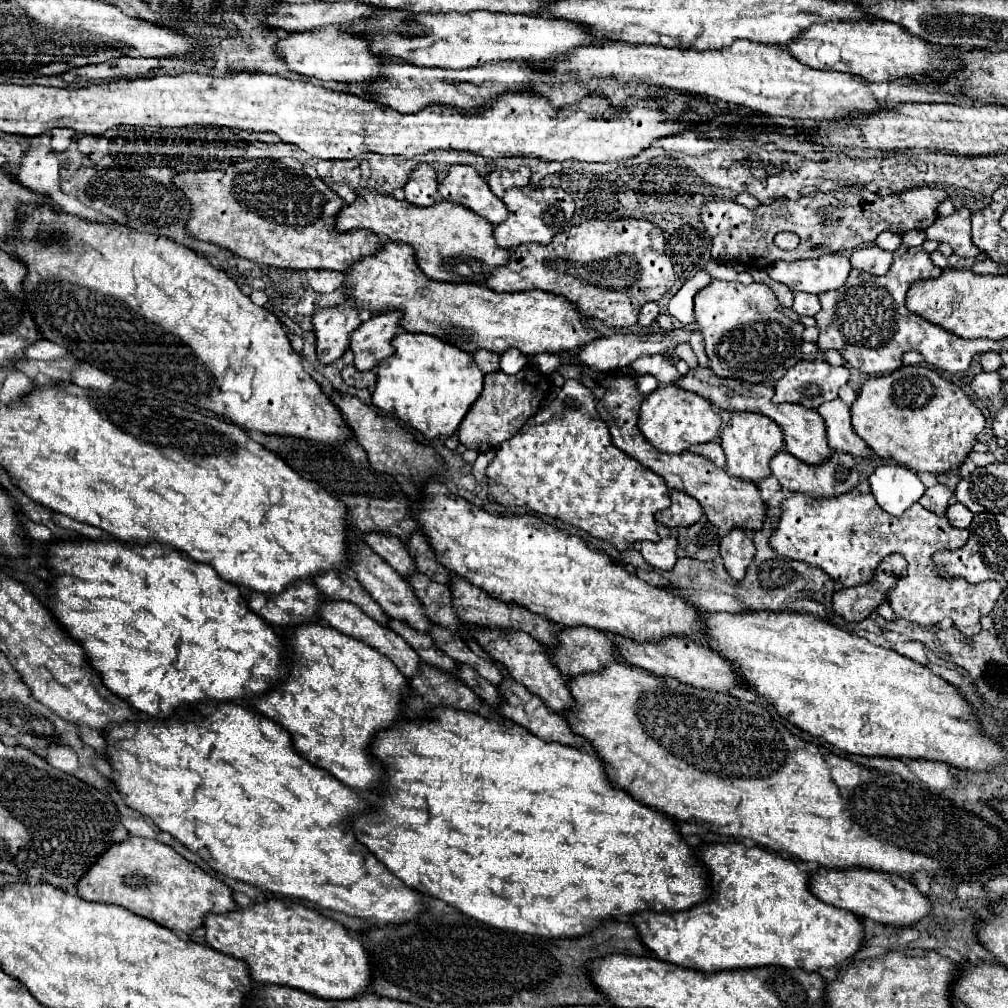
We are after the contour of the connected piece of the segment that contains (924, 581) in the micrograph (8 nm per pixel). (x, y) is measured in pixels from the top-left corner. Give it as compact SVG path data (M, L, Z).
M849 491L829 499L813 499L809 495L793 493L789 499L783 499L783 515L771 535L771 547L787 559L821 567L843 587L865 583L887 555L899 553L907 559L909 573L903 575L887 593L893 613L923 627L951 619L963 635L971 637L981 631L979 617L987 615L999 599L999 583L985 581L971 585L961 579L943 581L933 573L931 567L931 555L935 551L959 549L967 543L967 537L967 529L951 527L945 515L935 515L919 503L907 509L907 513L895 517L883 511L871 493L863 495Z

